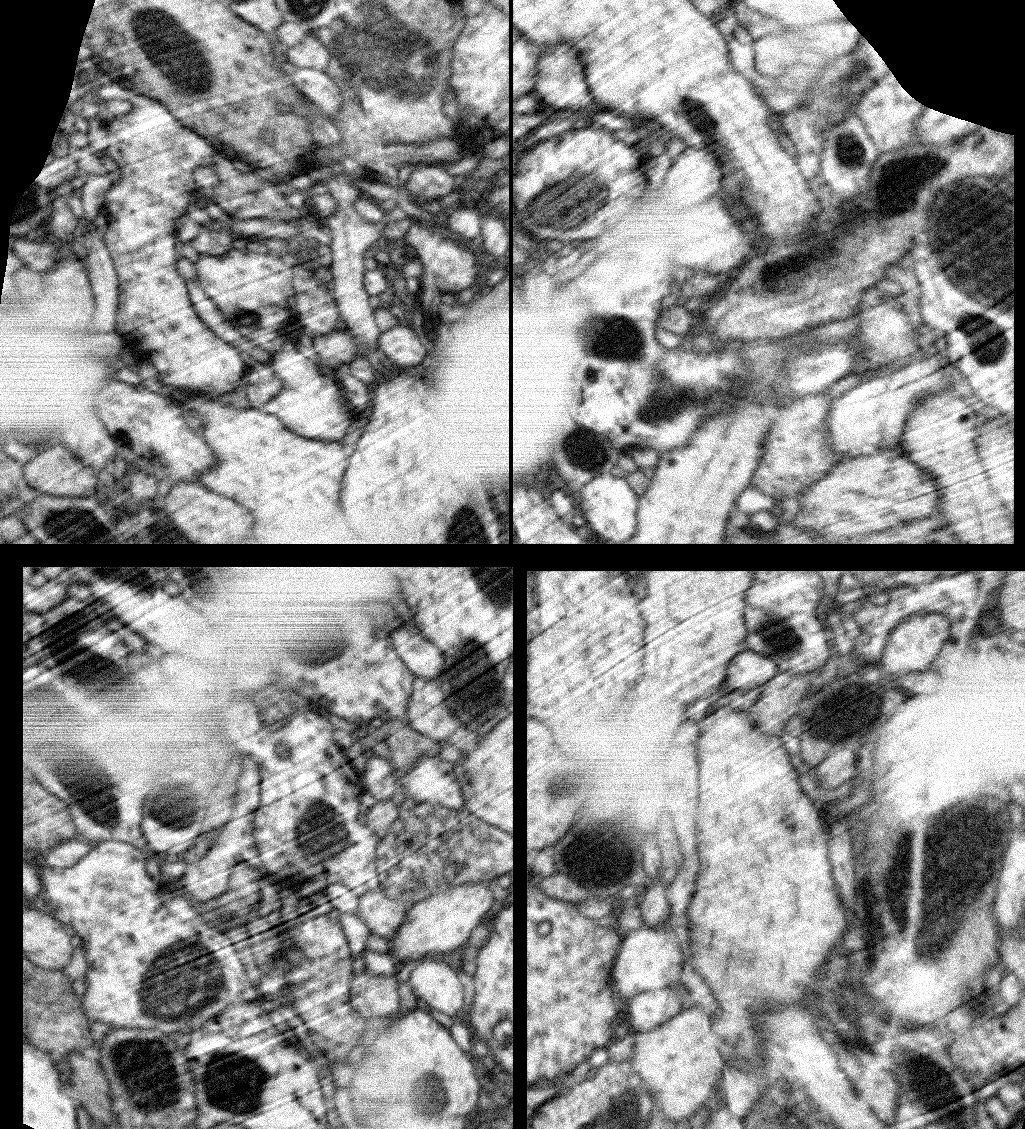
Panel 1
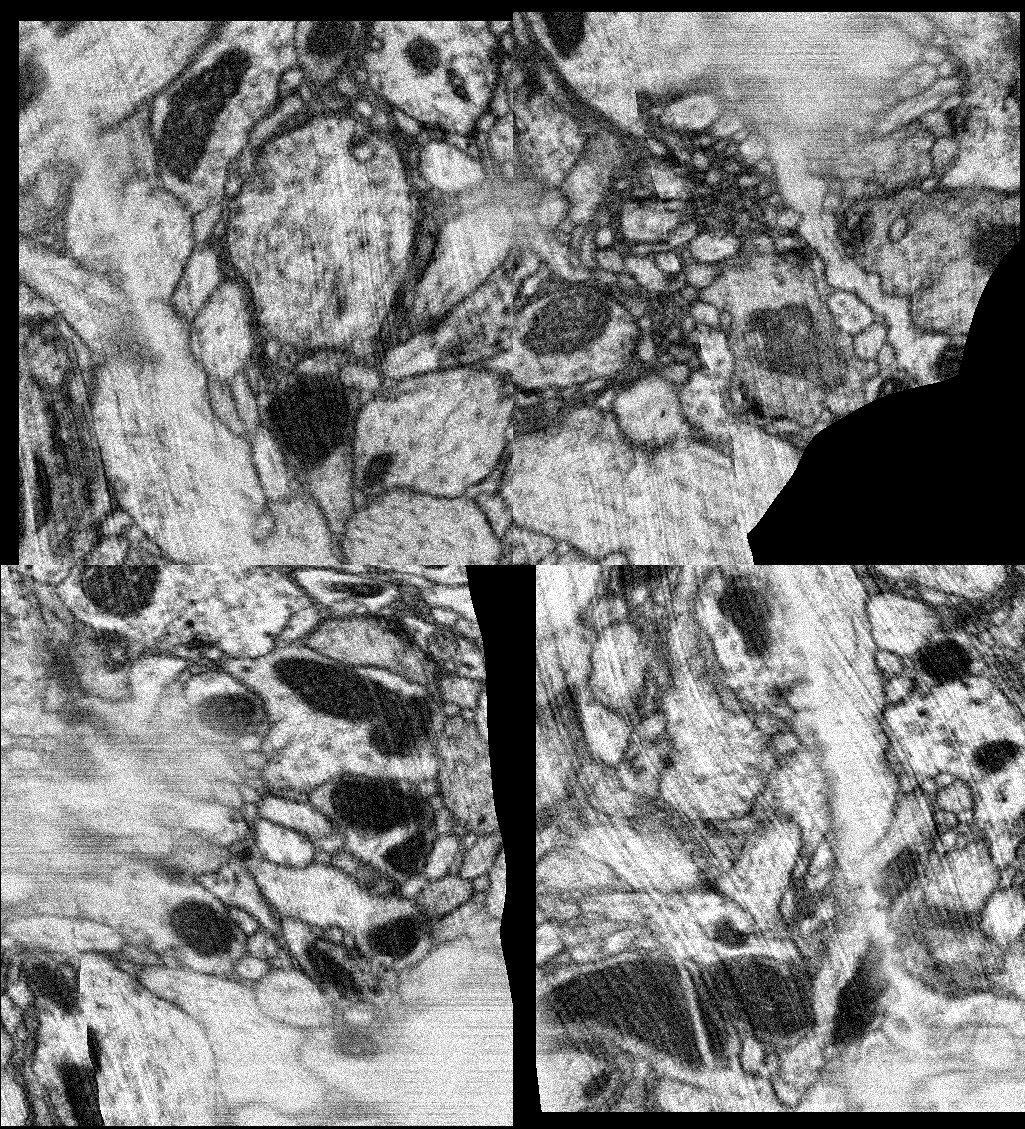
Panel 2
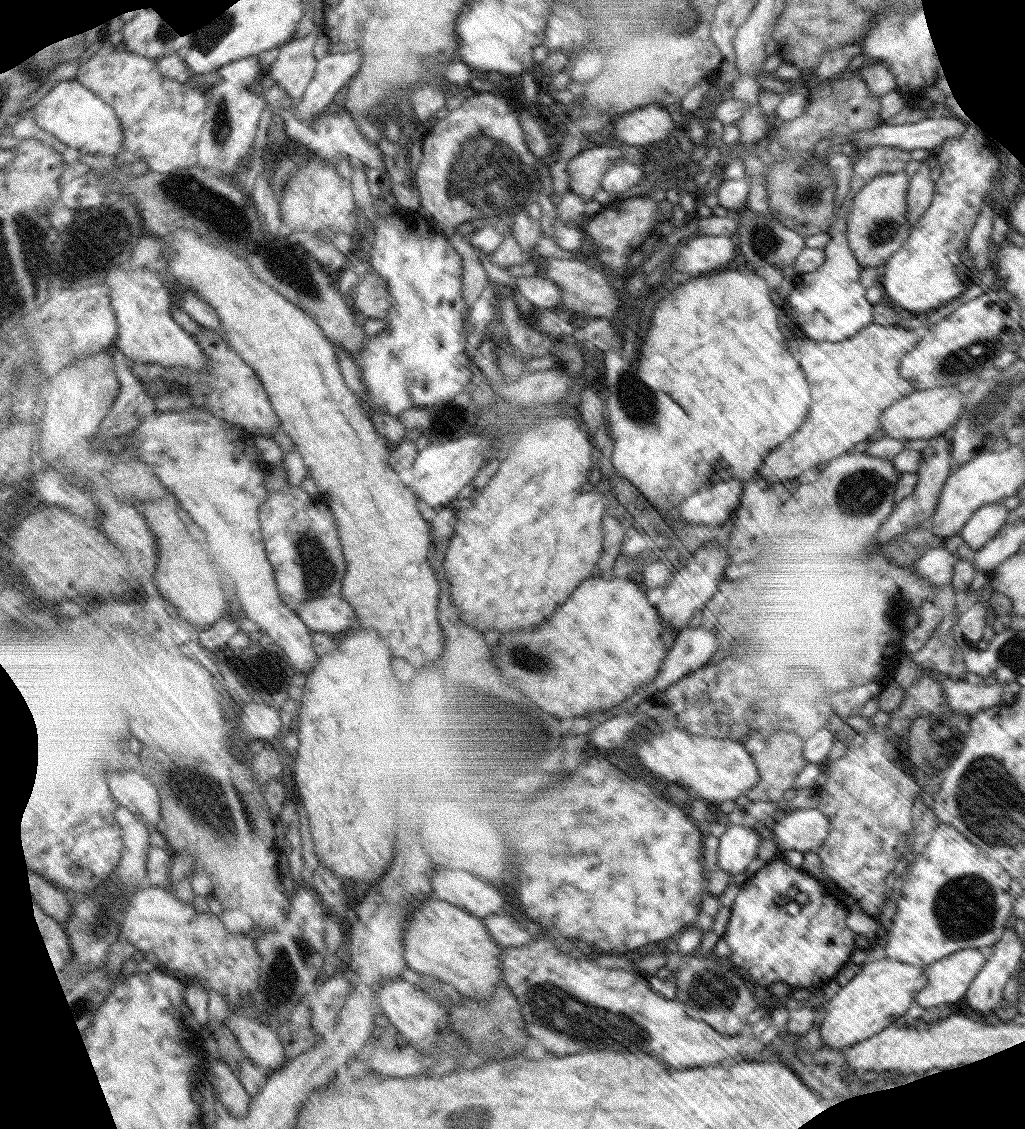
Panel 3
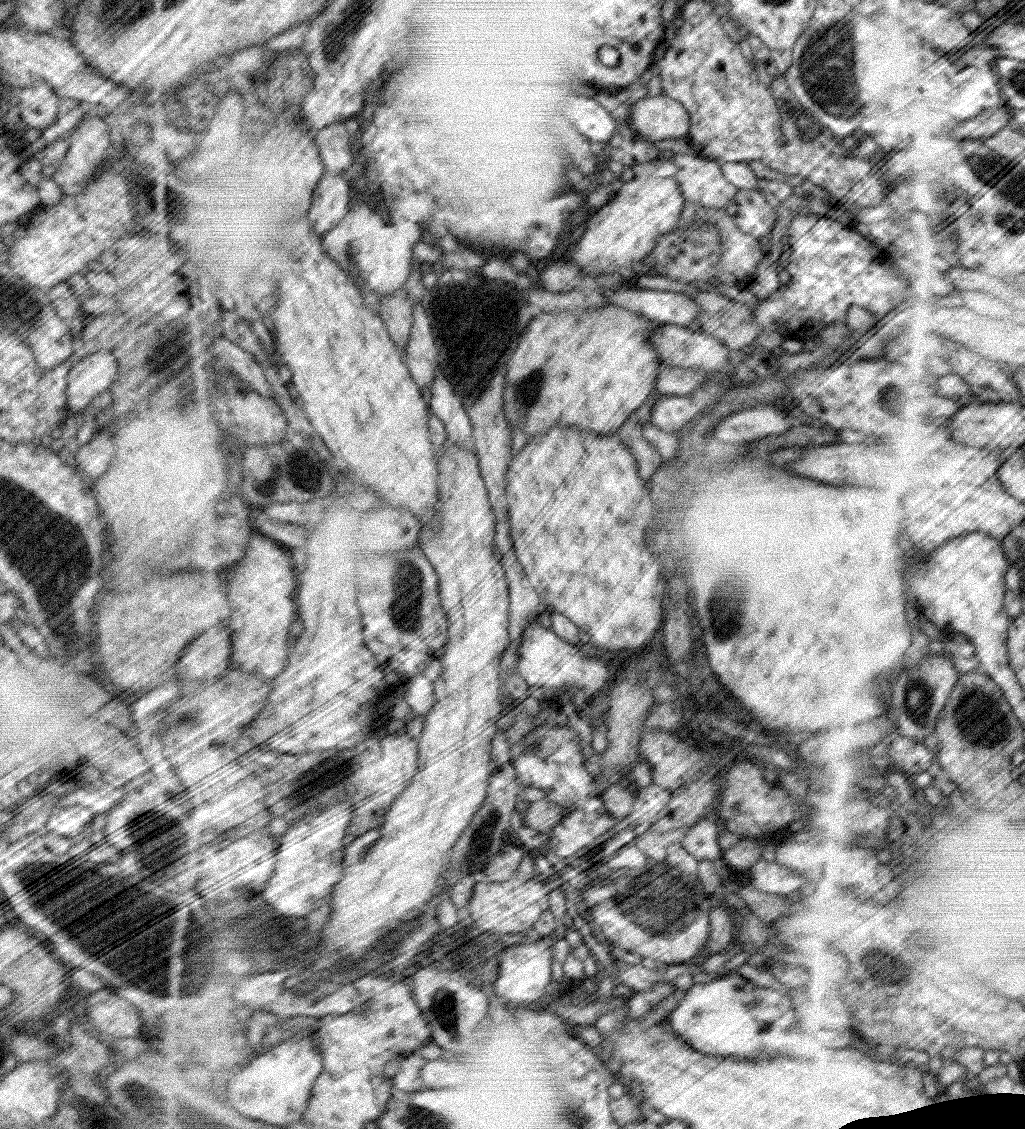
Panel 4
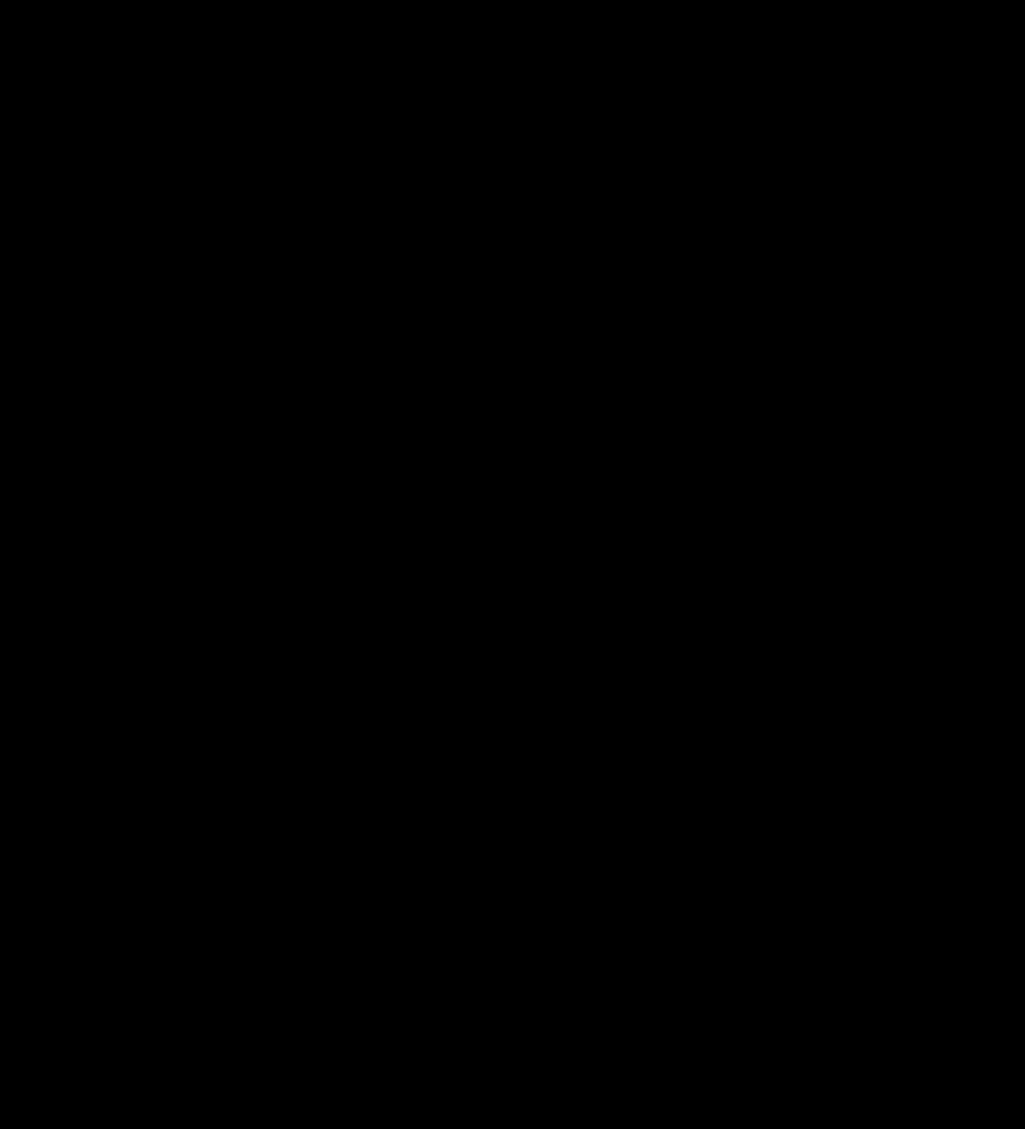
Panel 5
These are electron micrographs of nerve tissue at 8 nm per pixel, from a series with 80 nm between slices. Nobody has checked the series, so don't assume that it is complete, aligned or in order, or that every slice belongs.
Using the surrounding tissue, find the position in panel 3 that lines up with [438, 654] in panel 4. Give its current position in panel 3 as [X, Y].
[327, 496]

